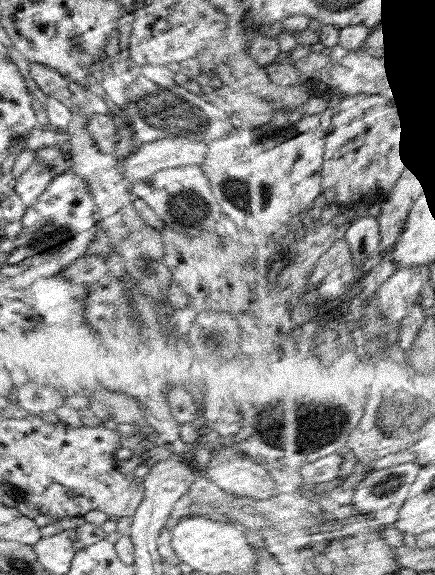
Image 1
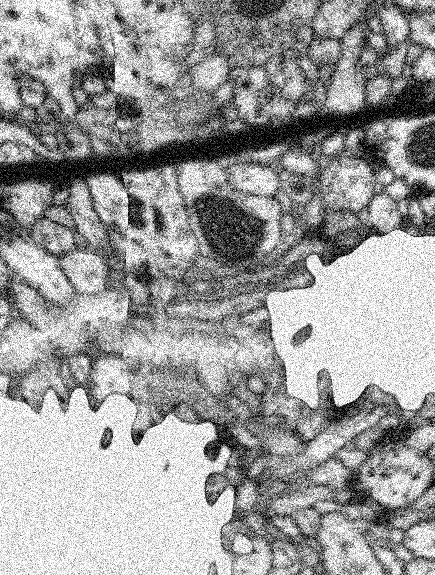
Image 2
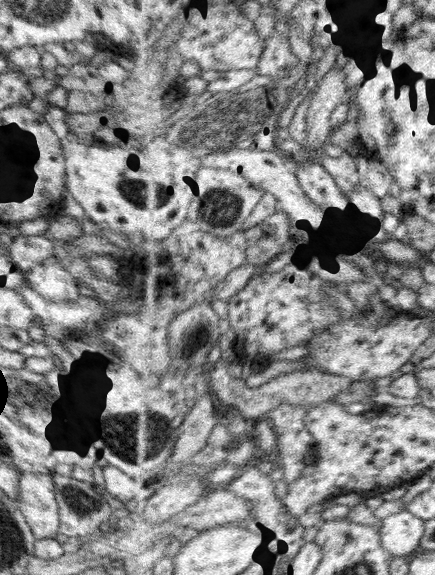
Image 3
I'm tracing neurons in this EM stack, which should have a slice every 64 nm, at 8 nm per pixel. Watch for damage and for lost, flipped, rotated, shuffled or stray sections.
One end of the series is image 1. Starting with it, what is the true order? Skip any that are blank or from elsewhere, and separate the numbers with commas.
1, 3, 2

